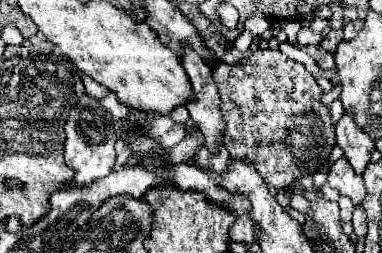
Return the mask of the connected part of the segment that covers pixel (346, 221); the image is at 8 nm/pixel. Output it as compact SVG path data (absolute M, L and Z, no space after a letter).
M340 196L338 204L340 204L340 220L342 220L342 228L344 228L344 232L350 236L350 234L352 234L352 212L354 212L354 204L350 202L348 196Z

